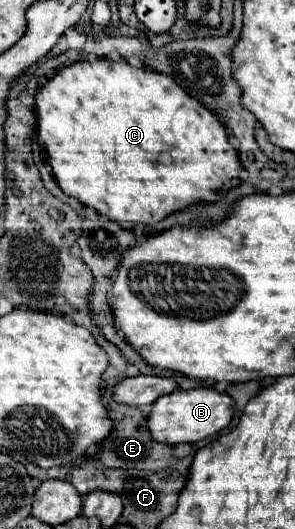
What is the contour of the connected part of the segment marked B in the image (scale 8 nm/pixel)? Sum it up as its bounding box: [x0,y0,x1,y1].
[145,387,233,445]

